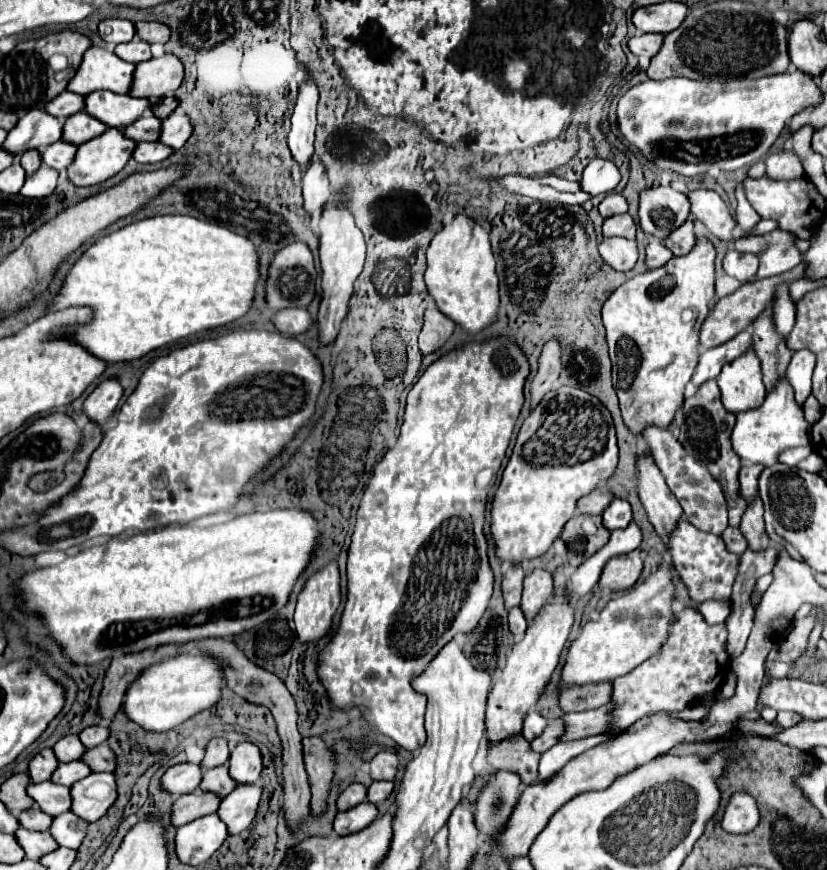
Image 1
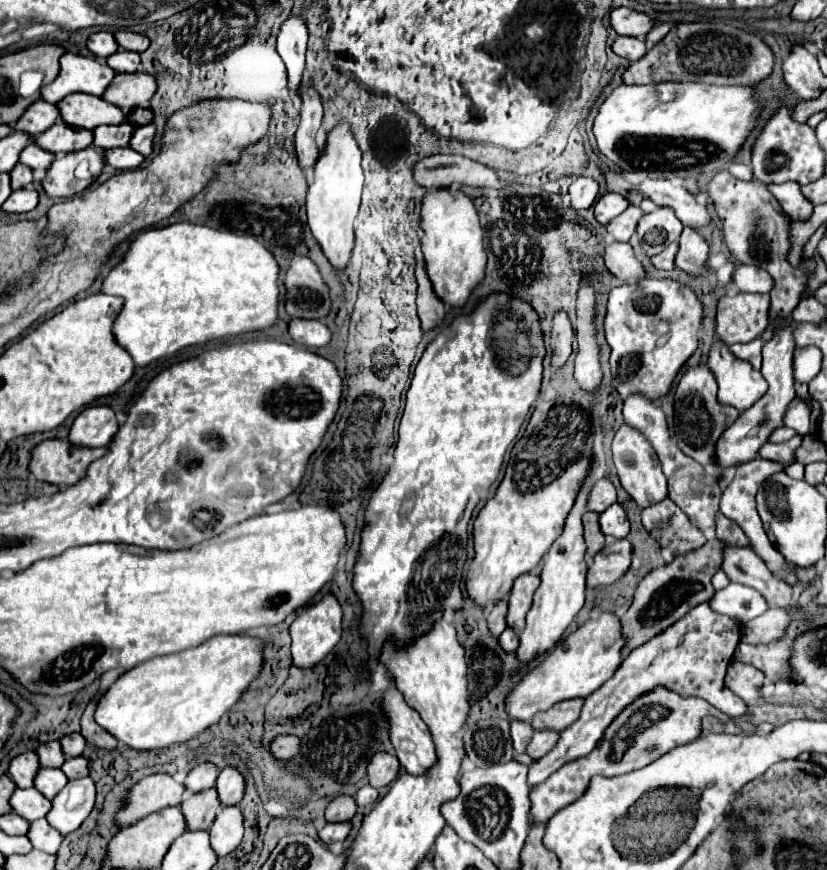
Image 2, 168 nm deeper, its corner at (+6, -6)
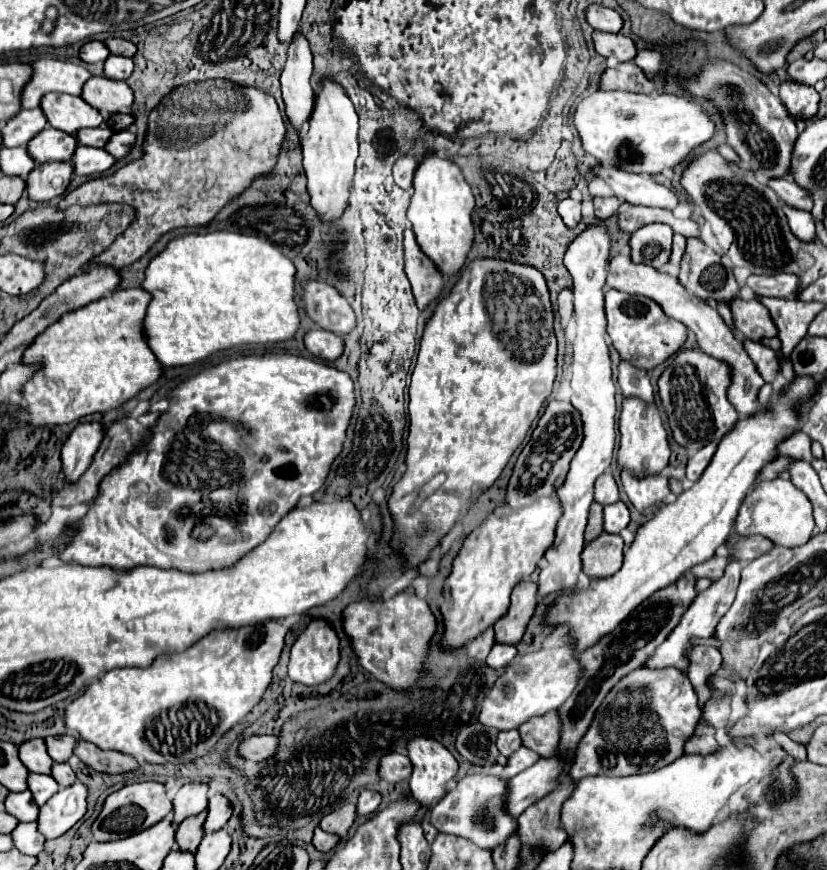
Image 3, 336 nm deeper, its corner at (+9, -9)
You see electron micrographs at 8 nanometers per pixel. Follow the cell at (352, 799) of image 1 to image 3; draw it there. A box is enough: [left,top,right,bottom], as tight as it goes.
[320,803,356,837]

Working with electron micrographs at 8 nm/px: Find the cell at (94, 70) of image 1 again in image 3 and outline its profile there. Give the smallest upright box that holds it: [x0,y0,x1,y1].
[22,57,92,109]

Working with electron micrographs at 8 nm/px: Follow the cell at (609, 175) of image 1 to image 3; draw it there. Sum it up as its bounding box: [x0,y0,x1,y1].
[558,197,582,227]

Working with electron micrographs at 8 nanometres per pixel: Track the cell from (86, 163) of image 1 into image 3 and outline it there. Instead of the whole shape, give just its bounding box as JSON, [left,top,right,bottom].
[28,161,74,203]

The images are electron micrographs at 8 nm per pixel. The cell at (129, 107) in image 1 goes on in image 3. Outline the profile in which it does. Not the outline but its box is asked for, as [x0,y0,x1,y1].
[40,93,104,135]

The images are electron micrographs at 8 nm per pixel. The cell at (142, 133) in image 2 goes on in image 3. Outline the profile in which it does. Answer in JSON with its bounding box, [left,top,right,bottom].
[104,131,136,159]

